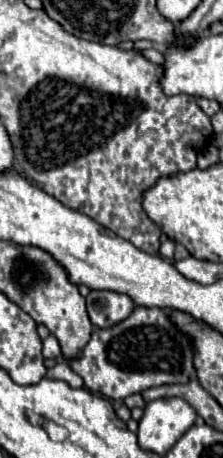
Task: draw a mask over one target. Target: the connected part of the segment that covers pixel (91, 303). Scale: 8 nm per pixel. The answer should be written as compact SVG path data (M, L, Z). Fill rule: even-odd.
M90 291L86 303L90 321L96 327L112 327L126 319L134 309L134 303L128 295L114 291Z

